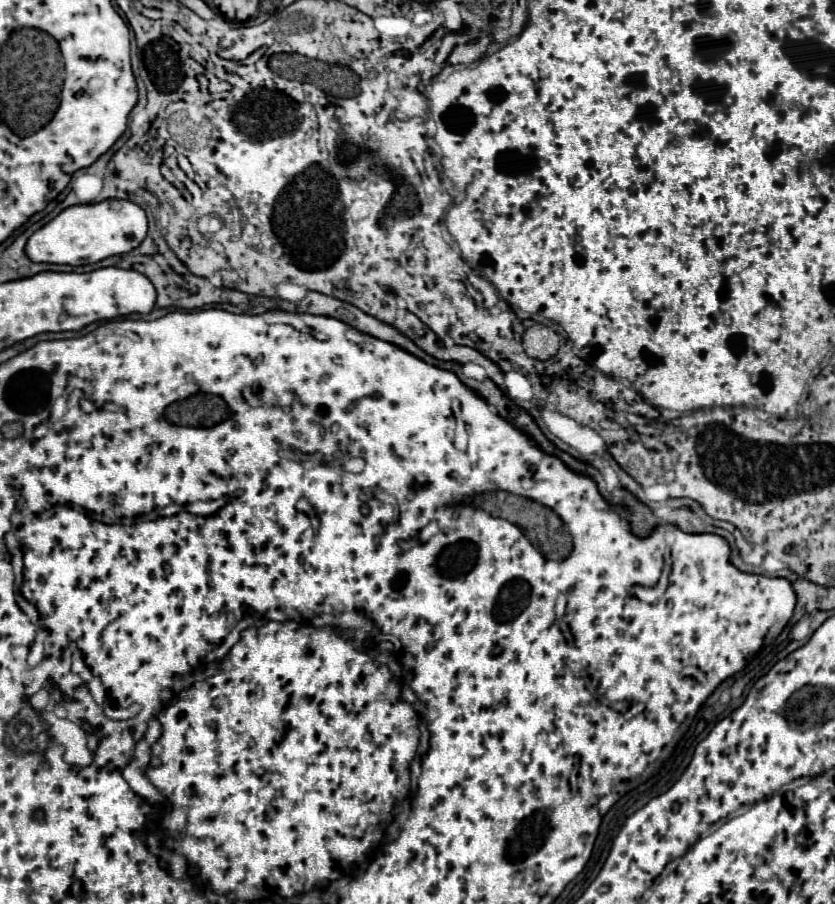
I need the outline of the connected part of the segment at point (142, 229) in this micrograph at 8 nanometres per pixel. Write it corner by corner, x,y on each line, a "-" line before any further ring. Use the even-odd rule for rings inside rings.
107,199
93,205
73,205
61,211
51,223
35,231
25,253
35,263
65,263
65,265
93,265
111,255
123,255
139,247
147,235
147,215
133,201

